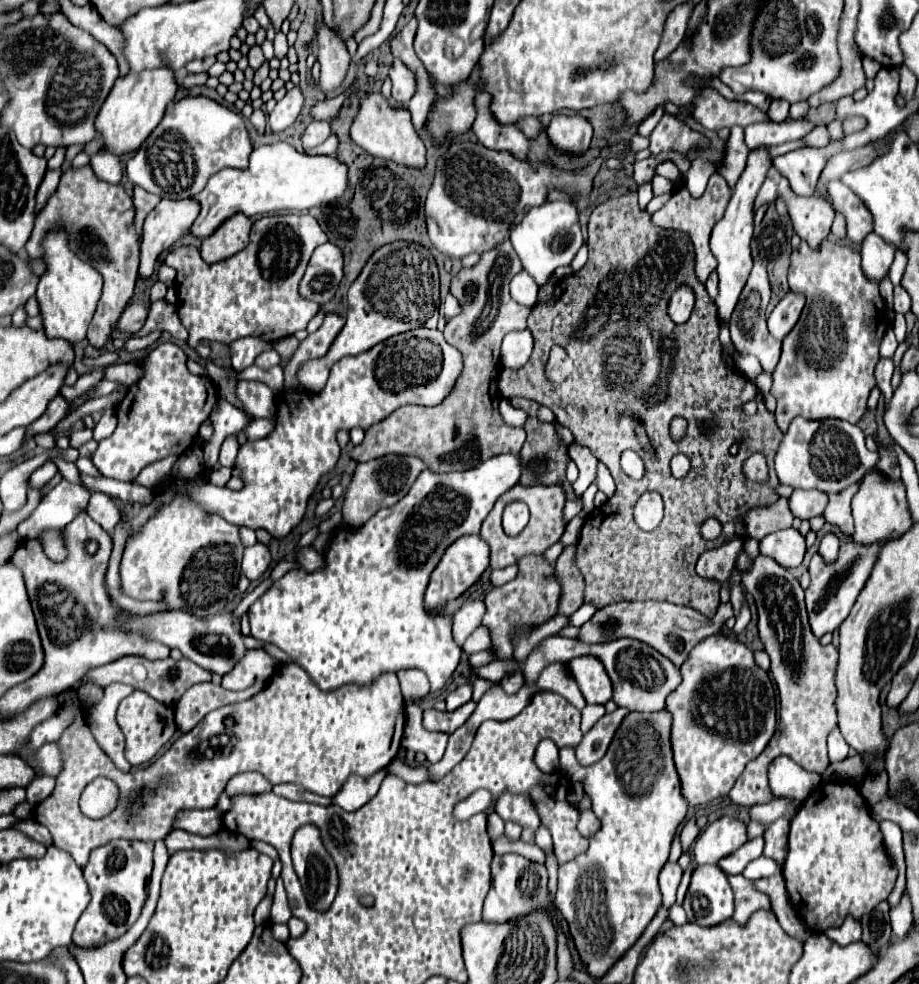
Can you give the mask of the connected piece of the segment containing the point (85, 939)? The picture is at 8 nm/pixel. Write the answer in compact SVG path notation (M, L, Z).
M114 840L96 848L90 854L88 864L82 868L84 880L90 888L90 904L80 916L72 942L78 946L102 946L122 936L140 916L146 900L146 884L152 872L152 842Z

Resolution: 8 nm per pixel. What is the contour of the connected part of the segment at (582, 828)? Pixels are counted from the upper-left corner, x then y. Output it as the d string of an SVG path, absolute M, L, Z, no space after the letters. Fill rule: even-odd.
M580 810L580 822L578 822L578 832L582 836L590 836L600 828L600 820L596 818L596 814L592 810Z

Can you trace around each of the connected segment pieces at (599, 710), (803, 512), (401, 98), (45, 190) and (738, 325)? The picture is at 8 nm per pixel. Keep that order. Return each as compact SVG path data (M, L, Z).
M588 704L588 706L582 710L582 732L586 734L602 716L604 716L604 706Z
M794 490L788 498L788 508L794 518L810 520L814 516L820 516L828 504L828 498L824 492L818 490Z
M394 58L390 68L390 80L392 80L392 98L398 104L408 104L408 100L416 92L416 76L414 72L398 58Z
M48 170L48 172L46 172L46 176L44 176L44 180L42 180L40 188L38 188L38 194L36 194L36 202L38 202L38 204L36 204L36 212L40 212L42 206L46 204L46 200L50 198L50 194L56 192L60 174L62 174L60 170Z
M754 262L752 272L748 276L748 282L740 294L740 300L738 300L734 314L732 314L732 320L730 320L730 336L732 336L732 342L740 354L754 354L760 360L762 370L772 374L776 364L778 364L780 342L774 340L766 328L766 306L768 306L768 302L770 302L770 284L768 284L766 268L762 268L762 264L758 264L758 262Z

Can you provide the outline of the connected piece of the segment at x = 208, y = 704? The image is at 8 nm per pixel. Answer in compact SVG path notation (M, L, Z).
M256 680L248 690L230 691L212 682L192 686L176 704L174 708L174 722L176 728L184 734L190 732L208 712L228 706L228 704L242 702L254 694L258 694L268 680Z

